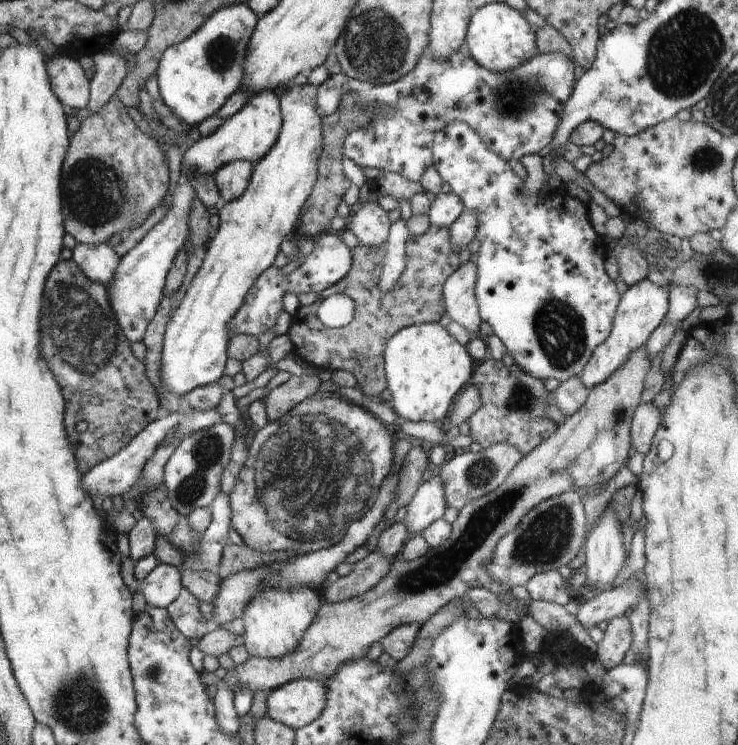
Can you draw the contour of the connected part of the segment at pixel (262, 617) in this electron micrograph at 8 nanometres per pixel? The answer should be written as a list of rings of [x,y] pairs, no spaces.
[[[268,588],[266,592],[258,594],[242,612],[244,623],[244,643],[249,656],[278,660],[286,654],[292,654],[302,634],[314,621],[316,612],[323,606],[321,591],[316,589],[308,590],[280,590],[280,588]]]

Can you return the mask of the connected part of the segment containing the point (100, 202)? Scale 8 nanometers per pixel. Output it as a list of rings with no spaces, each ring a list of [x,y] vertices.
[[[112,96],[98,112],[81,121],[78,132],[70,142],[70,150],[62,162],[60,178],[60,202],[64,230],[76,239],[77,243],[98,245],[106,243],[110,236],[123,238],[132,230],[142,226],[146,218],[164,202],[170,190],[170,175],[173,166],[167,164],[158,140],[141,132],[130,118],[127,107]]]

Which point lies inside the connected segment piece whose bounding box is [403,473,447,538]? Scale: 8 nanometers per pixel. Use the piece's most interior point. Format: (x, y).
(428, 504)

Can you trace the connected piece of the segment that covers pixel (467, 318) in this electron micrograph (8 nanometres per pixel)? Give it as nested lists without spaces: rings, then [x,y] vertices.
[[[466,262],[450,274],[442,286],[446,314],[469,333],[479,332],[482,320],[476,302],[476,264]]]

